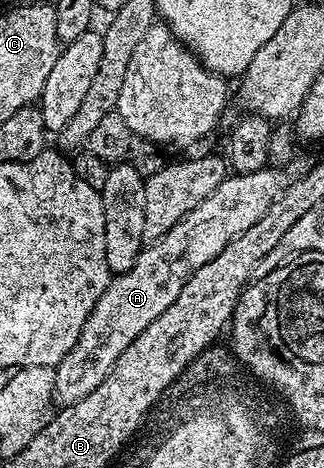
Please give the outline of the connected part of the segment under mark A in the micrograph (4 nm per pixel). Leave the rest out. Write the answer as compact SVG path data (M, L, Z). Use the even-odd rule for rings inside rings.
M265 168L249 174L229 173L228 177L222 180L222 184L218 184L218 188L210 192L210 196L202 200L202 204L198 204L198 208L182 216L182 220L178 220L174 228L159 235L153 241L156 242L153 246L152 243L145 245L134 268L130 268L130 272L113 277L106 292L102 292L98 304L94 304L94 312L90 312L82 328L82 336L78 344L54 367L56 372L55 401L61 407L82 400L82 396L90 396L90 392L94 392L94 388L98 388L98 384L106 380L118 356L122 356L122 352L126 352L126 348L130 348L130 344L134 344L134 340L138 340L138 336L142 336L142 332L146 332L146 328L150 328L150 324L154 324L154 320L158 320L158 316L162 316L162 312L166 312L166 308L170 308L174 300L178 300L178 292L186 288L186 280L190 280L190 276L194 276L194 272L198 272L202 264L210 264L210 260L214 260L214 256L218 256L218 252L222 252L222 248L226 248L230 240L242 236L242 232L250 228L250 224L258 224L258 220L266 216L270 204L274 204L274 200L284 191L286 185L284 174L285 171L280 168Z

